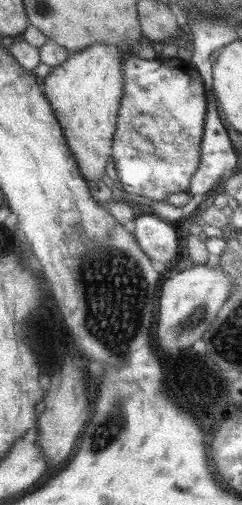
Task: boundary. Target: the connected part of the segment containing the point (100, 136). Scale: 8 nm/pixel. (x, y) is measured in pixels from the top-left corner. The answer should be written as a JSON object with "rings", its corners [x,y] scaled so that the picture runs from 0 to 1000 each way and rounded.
{"rings":[[[401,85],[343,105],[310,101],[264,129],[219,135],[182,168],[190,194],[207,196],[227,228],[269,257],[343,350],[360,358],[426,354],[471,307],[471,271],[517,176],[517,139],[492,97]]]}

